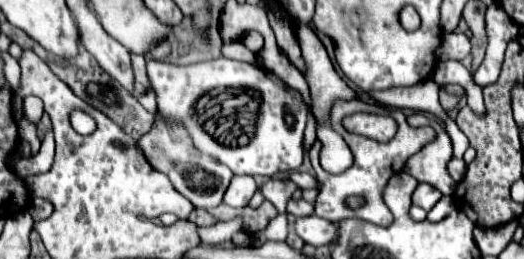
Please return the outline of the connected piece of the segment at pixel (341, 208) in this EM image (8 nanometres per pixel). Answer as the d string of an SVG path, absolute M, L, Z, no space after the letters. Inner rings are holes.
M339 99L339 101L335 101L333 107L331 107L331 111L329 111L329 121L331 121L331 127L333 127L337 133L341 133L341 137L345 139L345 143L351 147L353 157L355 157L355 163L349 167L349 171L343 171L343 173L339 173L339 175L331 175L331 173L327 173L327 171L319 165L319 149L321 149L321 143L319 143L319 141L313 143L313 147L311 147L311 151L309 151L309 159L311 159L311 163L313 163L313 169L315 169L315 173L317 173L317 179L319 179L319 183L321 183L321 191L319 191L319 197L317 197L317 201L315 201L315 215L319 215L319 217L323 217L323 219L329 219L329 221L333 221L333 223L339 223L339 221L349 219L349 217L359 217L359 219L365 219L365 221L375 225L383 227L389 226L394 218L385 203L383 203L381 193L383 193L383 189L385 189L389 177L395 175L395 173L399 173L399 171L403 169L403 163L405 163L411 155L415 155L423 145L427 145L429 141L435 139L433 127L417 127L417 129L413 129L413 127L407 125L405 115L403 115L401 111L389 111L387 107L381 107L381 105L377 105L377 103L375 103L375 105L369 105L369 103L363 103L361 99L351 99L351 101ZM359 111L377 113L377 115L391 115L391 117L397 121L397 125L399 125L399 131L397 131L395 139L391 139L391 141L387 141L387 143L377 143L377 141L373 141L373 139L369 139L369 137L353 135L353 133L343 131L341 119L343 119L345 115L353 115L353 113L359 113ZM351 195L363 195L363 197L367 199L367 205L361 207L361 209L357 209L357 211L351 211L351 209L347 207L347 203L345 203L345 199L351 197Z

